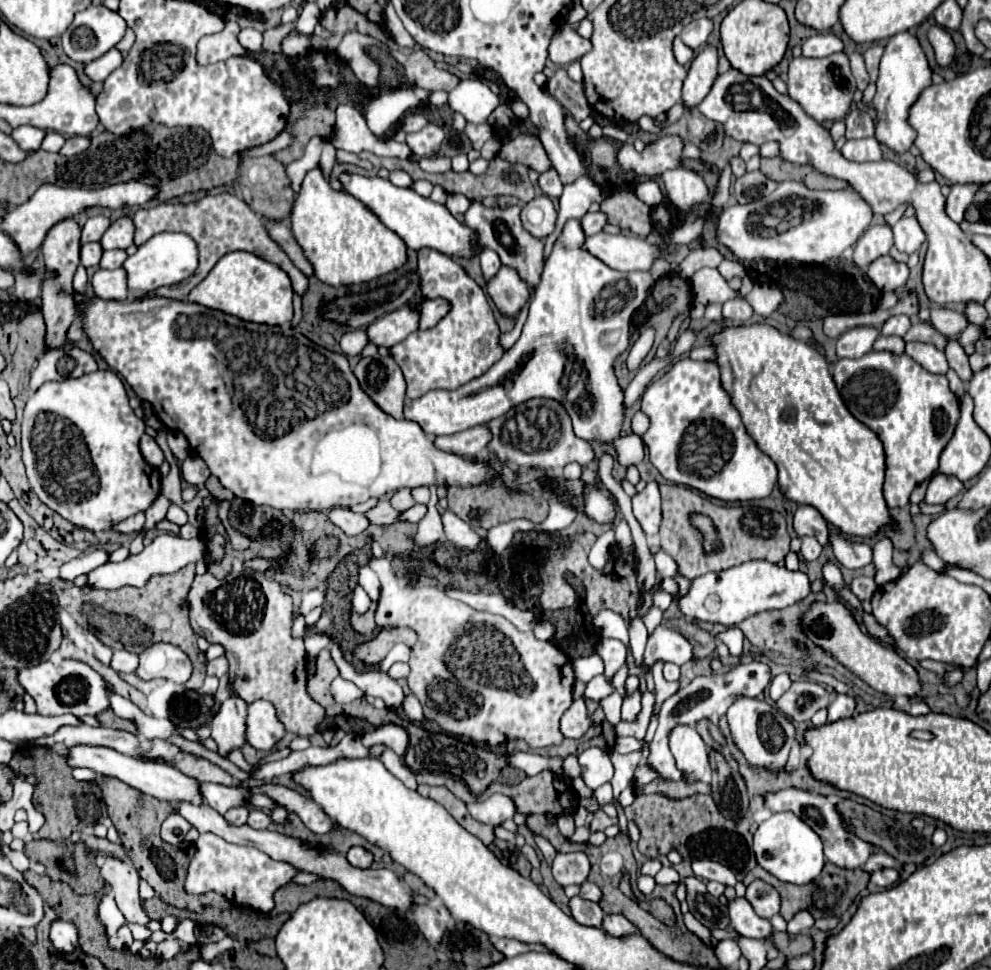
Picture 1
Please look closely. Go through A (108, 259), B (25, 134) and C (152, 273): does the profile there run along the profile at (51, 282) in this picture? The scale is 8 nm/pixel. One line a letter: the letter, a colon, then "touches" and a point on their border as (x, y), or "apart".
A: apart
B: apart
C: apart

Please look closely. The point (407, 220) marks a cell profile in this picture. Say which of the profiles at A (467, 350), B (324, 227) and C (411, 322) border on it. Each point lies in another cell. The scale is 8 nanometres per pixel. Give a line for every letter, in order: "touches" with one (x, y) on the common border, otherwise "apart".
A: touches (435, 249)
B: touches (377, 217)
C: apart

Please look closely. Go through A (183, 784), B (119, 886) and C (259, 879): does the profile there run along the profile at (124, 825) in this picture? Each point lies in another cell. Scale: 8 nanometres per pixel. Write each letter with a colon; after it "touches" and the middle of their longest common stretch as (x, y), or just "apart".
A: touches (137, 789)
B: touches (134, 867)
C: touches (204, 892)

